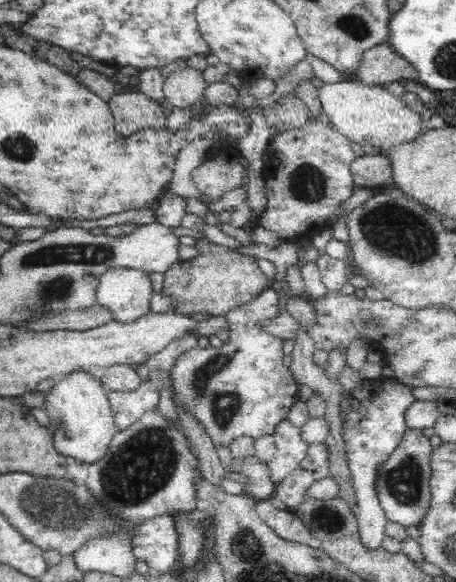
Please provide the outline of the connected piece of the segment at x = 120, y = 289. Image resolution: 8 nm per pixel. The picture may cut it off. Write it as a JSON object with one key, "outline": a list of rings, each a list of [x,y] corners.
{"outline":[[[115,266],[100,276],[95,297],[113,313],[114,320],[124,323],[151,312],[152,293],[149,272]]]}

